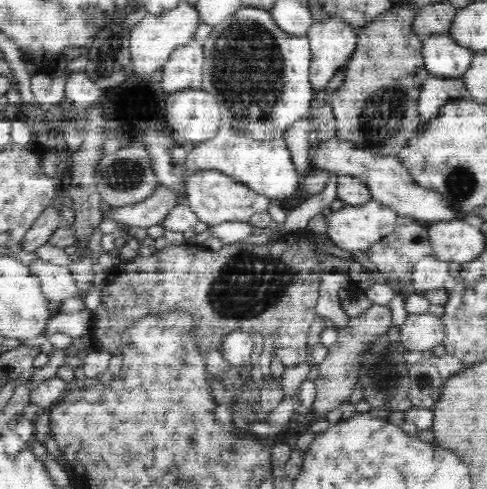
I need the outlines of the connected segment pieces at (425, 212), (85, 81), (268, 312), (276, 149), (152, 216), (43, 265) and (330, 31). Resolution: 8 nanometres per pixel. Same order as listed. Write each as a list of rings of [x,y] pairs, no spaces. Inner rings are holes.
[[[313,133],[313,140],[310,144],[310,166],[313,170],[324,169],[331,174],[337,174],[338,176],[357,176],[365,181],[366,186],[371,192],[371,197],[377,200],[380,204],[384,204],[390,208],[393,208],[401,217],[407,217],[409,220],[422,221],[428,225],[435,222],[442,222],[448,220],[462,220],[464,216],[458,214],[458,210],[454,210],[454,207],[450,207],[450,201],[446,200],[444,196],[438,194],[436,191],[431,191],[426,188],[418,186],[412,175],[406,170],[406,167],[402,166],[400,159],[397,155],[382,156],[378,153],[374,153],[365,148],[356,148],[349,141],[342,140],[340,137],[327,138],[326,140],[316,140],[315,133]]]
[[[72,72],[65,82],[65,99],[81,109],[95,106],[101,94],[99,86],[83,72]]]
[[[296,232],[282,234],[274,240],[274,246],[268,243],[260,246],[248,246],[245,240],[238,240],[234,244],[226,244],[218,251],[211,251],[196,244],[168,245],[166,248],[148,257],[136,257],[134,262],[129,260],[118,268],[114,265],[109,271],[108,286],[101,290],[101,300],[104,300],[104,308],[94,316],[94,340],[100,350],[106,350],[111,355],[122,354],[121,336],[127,328],[133,326],[137,320],[144,319],[148,315],[156,315],[164,311],[184,311],[194,321],[192,336],[197,340],[202,355],[204,356],[207,373],[210,377],[226,388],[234,388],[243,382],[243,376],[235,376],[231,372],[226,360],[220,352],[220,342],[228,333],[242,331],[248,334],[258,333],[271,336],[274,343],[274,354],[284,367],[292,367],[305,363],[308,359],[308,334],[310,326],[316,318],[316,305],[319,297],[320,275],[330,271],[338,271],[346,275],[342,288],[350,294],[364,294],[350,279],[350,271],[361,269],[358,261],[354,259],[341,259],[330,255],[326,251],[314,254],[315,244],[308,232]],[[320,257],[322,264],[315,260]]]
[[[220,126],[216,136],[204,143],[189,146],[186,162],[182,166],[182,179],[187,180],[198,171],[219,170],[234,180],[248,185],[250,190],[269,199],[289,198],[298,190],[302,176],[297,173],[293,157],[283,138],[274,140],[252,140],[232,127]]]
[[[158,184],[150,198],[136,204],[112,207],[108,217],[118,227],[138,226],[147,229],[156,224],[160,225],[177,204],[177,192],[172,192],[164,184]]]
[[[39,258],[29,268],[40,280],[41,291],[48,301],[62,303],[67,298],[79,296],[71,266],[54,265]]]
[[[332,14],[314,23],[306,35],[312,53],[309,81],[317,92],[348,64],[357,47],[357,28]]]

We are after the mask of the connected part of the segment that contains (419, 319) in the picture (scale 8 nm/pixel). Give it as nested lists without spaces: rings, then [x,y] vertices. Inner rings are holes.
[[[431,313],[408,315],[399,330],[400,342],[408,352],[432,350],[446,337],[442,319]]]

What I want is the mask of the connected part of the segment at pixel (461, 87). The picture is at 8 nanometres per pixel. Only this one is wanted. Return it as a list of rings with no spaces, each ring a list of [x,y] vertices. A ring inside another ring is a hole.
[[[429,74],[422,85],[418,104],[421,123],[432,120],[444,103],[470,98],[470,92],[466,89],[462,78],[448,79]]]

